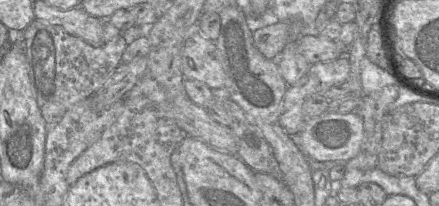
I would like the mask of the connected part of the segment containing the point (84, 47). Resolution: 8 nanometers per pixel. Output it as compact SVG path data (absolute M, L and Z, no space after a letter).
M34 19L23 31L23 39L29 63L30 79L47 131L52 130L70 108L92 96L103 85L108 76L121 63L121 57L127 47L127 41L122 34L116 35L103 46L94 47L81 38L68 34L60 26L37 19Z

